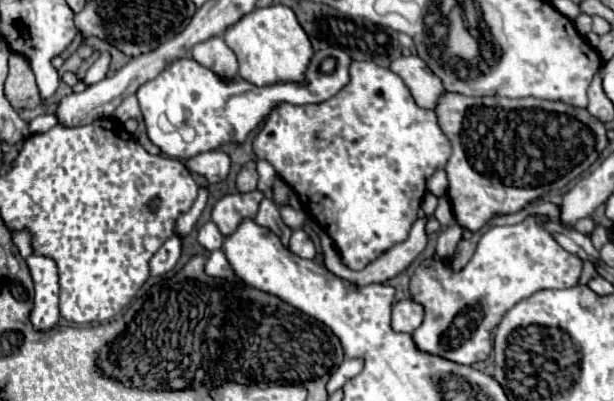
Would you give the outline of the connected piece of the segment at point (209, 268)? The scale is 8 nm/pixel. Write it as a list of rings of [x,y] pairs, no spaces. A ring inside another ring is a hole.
[[[214,250],[214,252],[210,252],[208,262],[206,262],[206,274],[226,278],[226,268],[228,268],[228,262],[226,262],[224,252],[222,252],[222,250]]]

